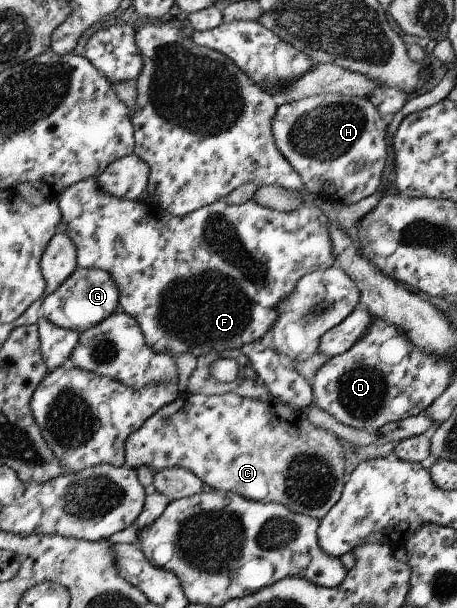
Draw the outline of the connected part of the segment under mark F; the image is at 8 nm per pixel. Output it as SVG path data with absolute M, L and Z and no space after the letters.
M98 176L88 178L66 188L57 200L62 220L67 224L66 235L74 243L76 248L76 263L84 269L101 269L111 274L120 291L119 310L135 317L144 333L147 344L157 353L171 354L174 358L180 354L190 352L193 356L209 354L211 351L229 355L229 350L241 349L249 343L262 341L264 334L272 329L279 316L279 306L285 298L292 295L296 290L297 281L305 275L319 269L326 269L336 262L333 256L332 240L328 228L332 222L331 218L317 206L299 207L291 212L281 212L269 207L261 206L254 198L240 205L229 204L224 198L216 203L198 208L189 215L175 216L161 208L157 202L145 202L143 200L127 200L117 198L112 194L102 191Z

